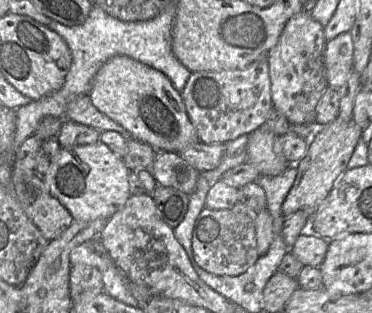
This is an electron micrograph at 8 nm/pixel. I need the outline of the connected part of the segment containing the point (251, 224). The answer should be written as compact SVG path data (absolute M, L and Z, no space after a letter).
M236 203L229 209L204 208L197 217L192 234L195 261L205 271L217 276L237 276L251 267L259 257L256 245L257 212Z

